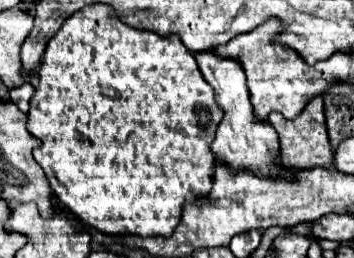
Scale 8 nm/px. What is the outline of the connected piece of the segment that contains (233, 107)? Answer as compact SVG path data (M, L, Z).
M200 52L196 54L196 62L200 66L202 76L208 80L208 84L216 92L216 102L224 110L224 118L218 126L216 140L212 142L212 152L224 160L232 170L248 168L252 172L258 172L262 176L282 172L284 176L292 176L290 168L282 168L274 164L274 158L278 156L278 134L268 122L256 122L252 116L252 104L250 104L250 92L246 86L246 76L242 66L236 60L226 60L220 56L214 56L214 52Z

